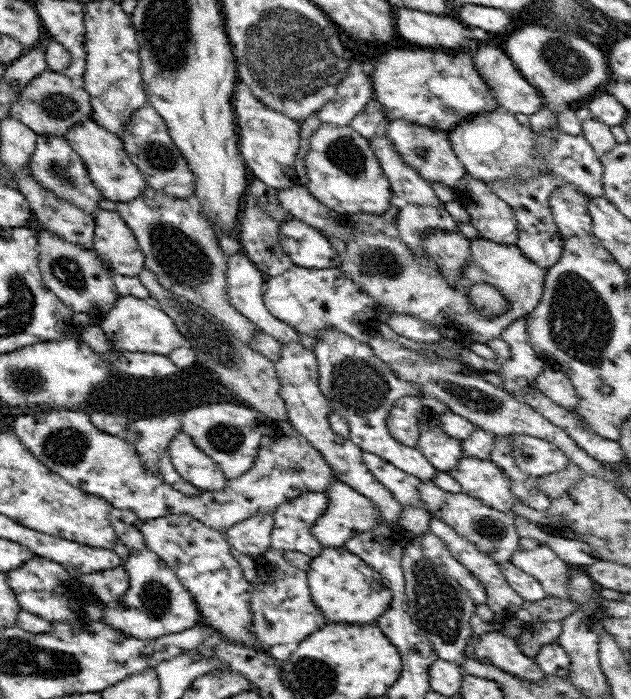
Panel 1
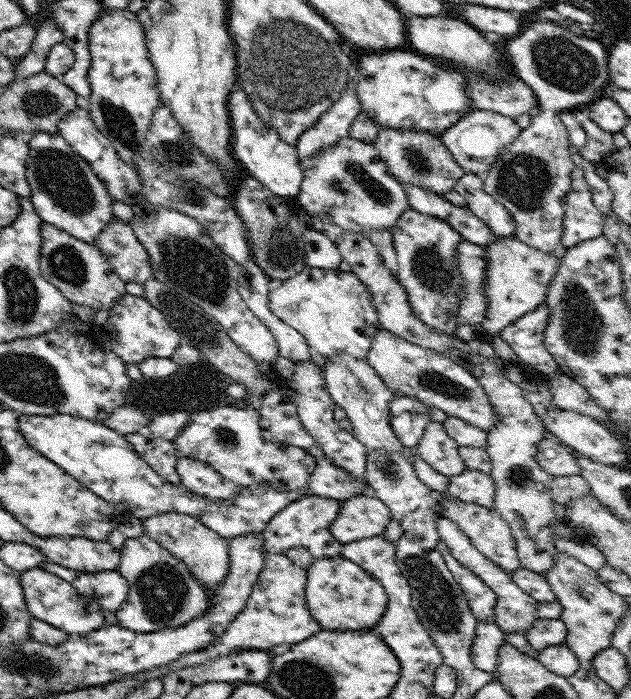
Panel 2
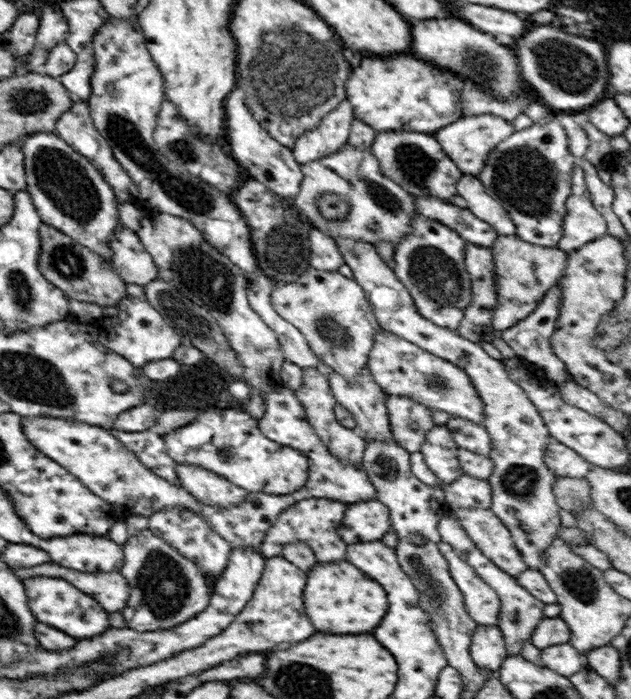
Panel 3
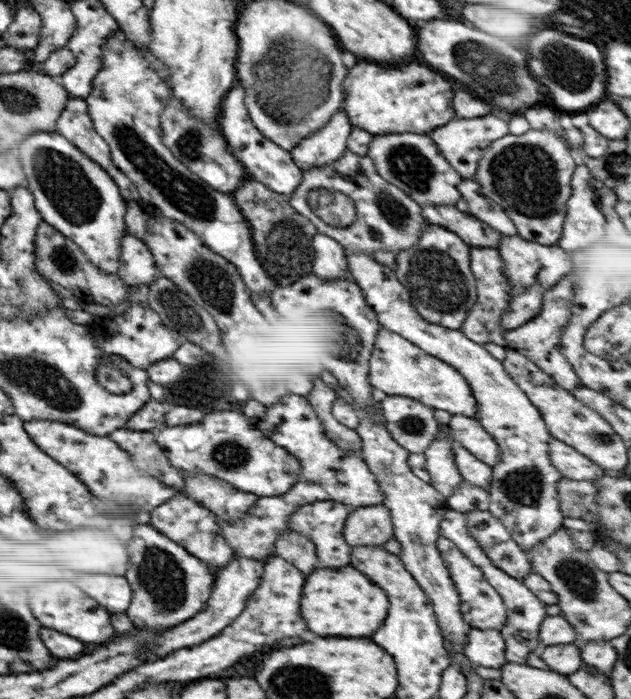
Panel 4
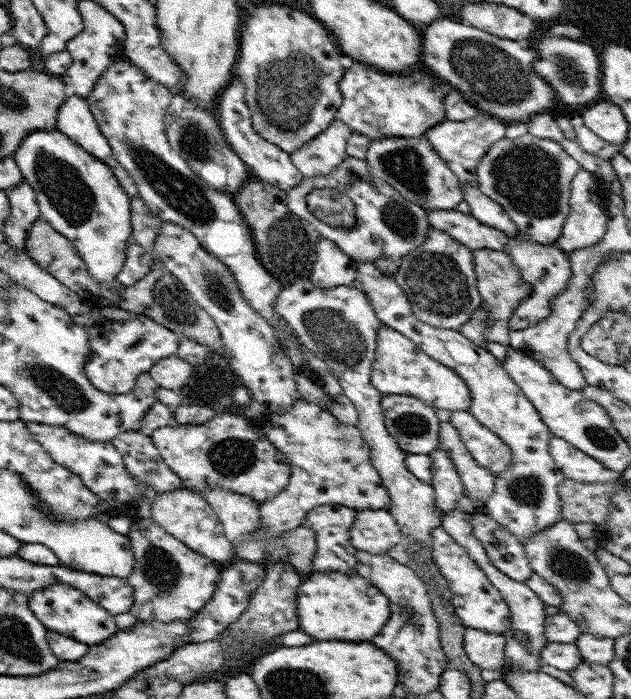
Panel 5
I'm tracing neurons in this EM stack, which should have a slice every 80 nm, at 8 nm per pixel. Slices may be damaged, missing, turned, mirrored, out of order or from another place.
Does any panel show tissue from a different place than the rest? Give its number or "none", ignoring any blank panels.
none

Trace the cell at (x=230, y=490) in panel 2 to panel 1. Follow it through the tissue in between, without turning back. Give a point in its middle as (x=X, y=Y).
(x=188, y=459)

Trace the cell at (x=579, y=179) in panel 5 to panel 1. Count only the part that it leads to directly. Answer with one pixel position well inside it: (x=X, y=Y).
(x=571, y=208)

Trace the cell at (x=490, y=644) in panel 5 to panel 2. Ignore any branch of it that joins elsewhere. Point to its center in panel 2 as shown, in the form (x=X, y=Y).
(x=490, y=637)

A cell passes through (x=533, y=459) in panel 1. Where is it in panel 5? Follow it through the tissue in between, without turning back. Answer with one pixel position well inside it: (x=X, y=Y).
(x=577, y=467)

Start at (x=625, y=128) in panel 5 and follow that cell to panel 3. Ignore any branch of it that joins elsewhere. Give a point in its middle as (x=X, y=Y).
(x=608, y=119)

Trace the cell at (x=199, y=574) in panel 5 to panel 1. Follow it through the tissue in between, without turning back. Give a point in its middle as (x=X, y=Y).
(x=158, y=604)

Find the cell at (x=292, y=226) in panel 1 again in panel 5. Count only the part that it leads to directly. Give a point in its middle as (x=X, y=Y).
(x=334, y=268)

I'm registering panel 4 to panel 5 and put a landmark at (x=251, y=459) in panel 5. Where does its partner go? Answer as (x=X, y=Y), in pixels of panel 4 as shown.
(x=251, y=459)

